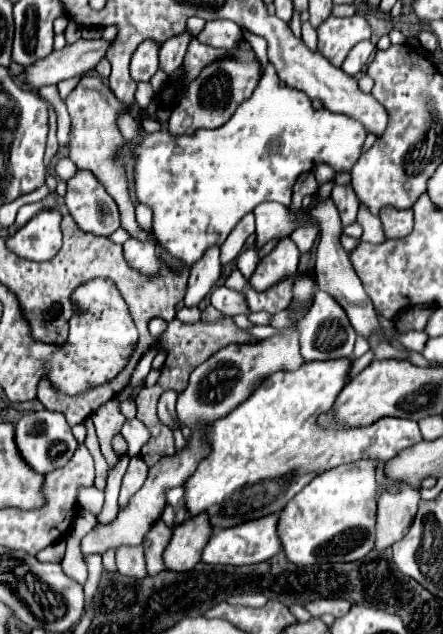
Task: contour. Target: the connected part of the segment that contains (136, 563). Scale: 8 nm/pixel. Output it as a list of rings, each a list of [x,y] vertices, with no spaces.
[[[118,546],[116,548],[116,566],[118,572],[132,578],[144,578],[144,548],[138,546]]]

